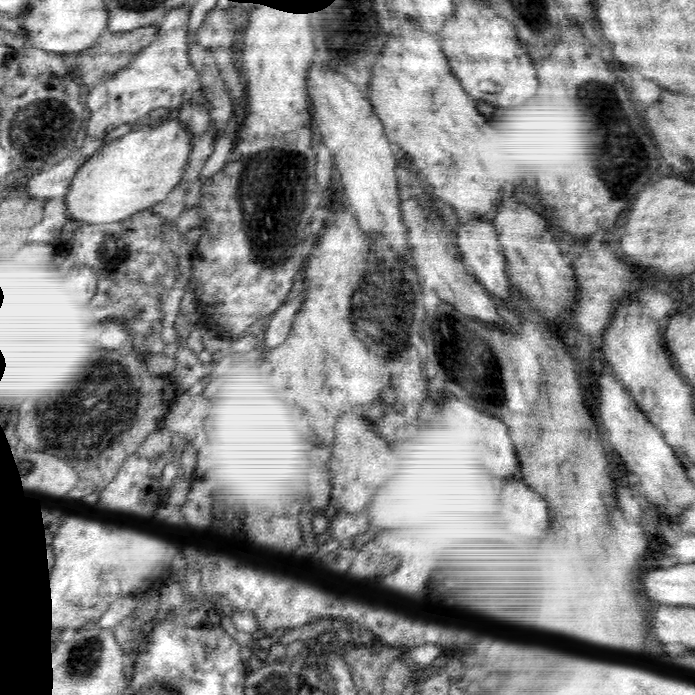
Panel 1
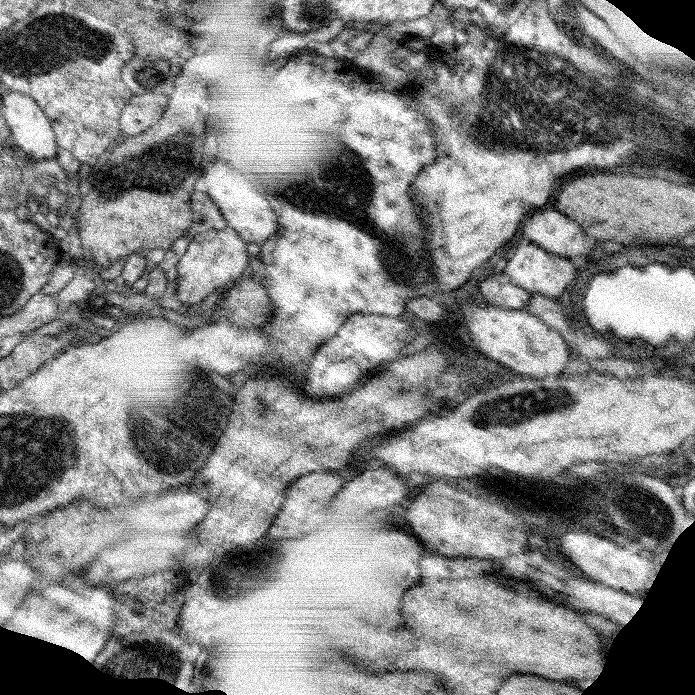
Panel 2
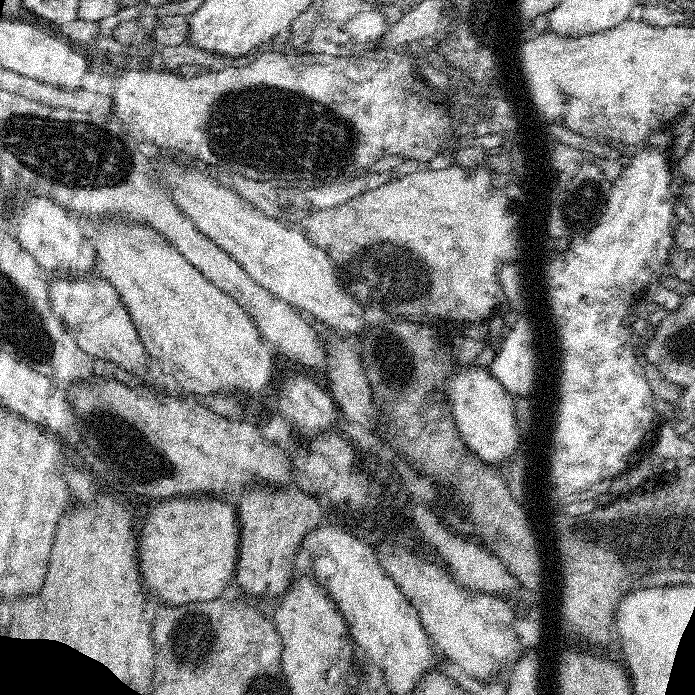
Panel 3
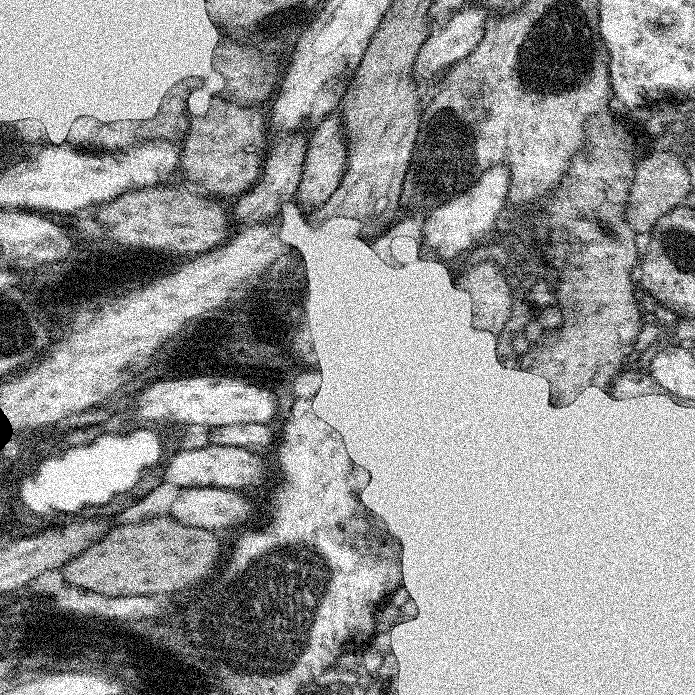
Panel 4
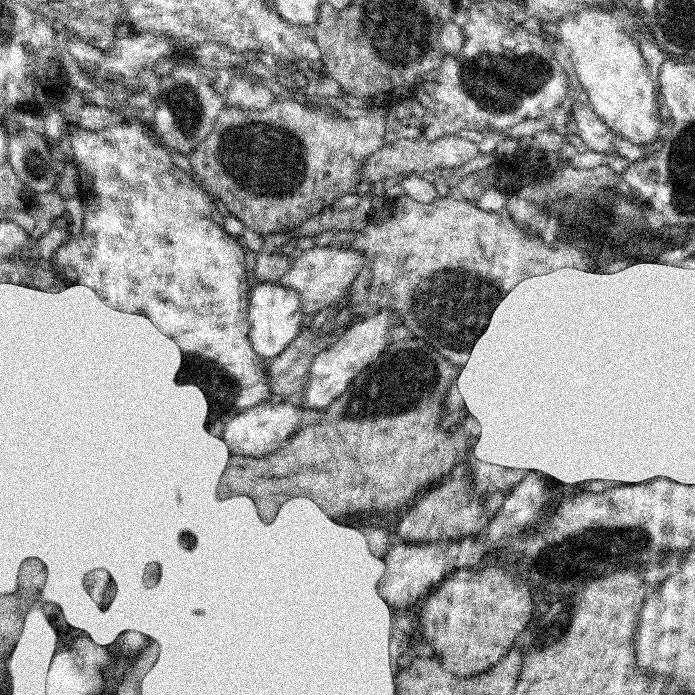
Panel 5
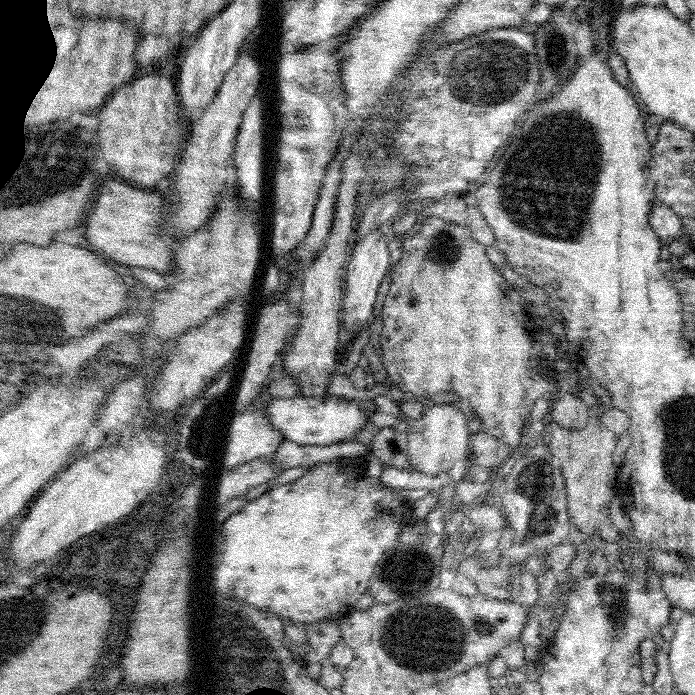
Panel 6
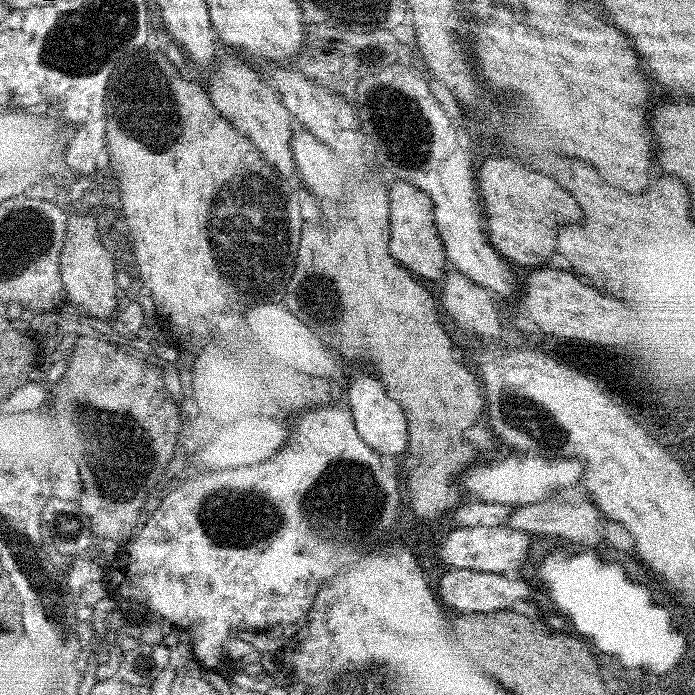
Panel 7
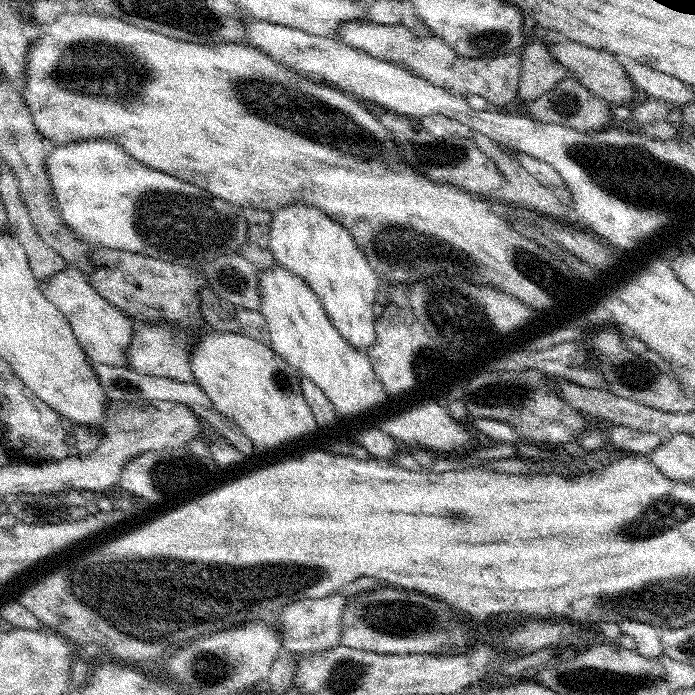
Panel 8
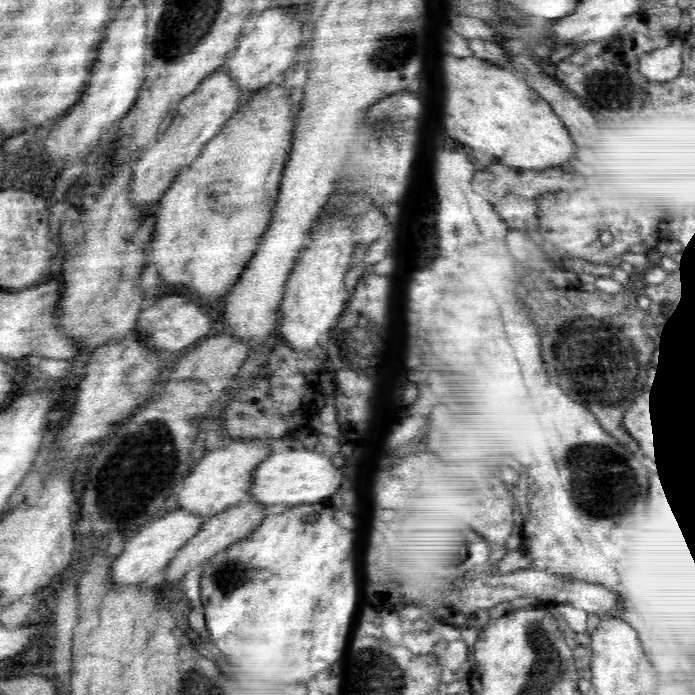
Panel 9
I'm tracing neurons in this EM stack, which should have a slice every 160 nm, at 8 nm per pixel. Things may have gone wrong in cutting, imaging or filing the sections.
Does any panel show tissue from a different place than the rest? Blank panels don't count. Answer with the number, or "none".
8

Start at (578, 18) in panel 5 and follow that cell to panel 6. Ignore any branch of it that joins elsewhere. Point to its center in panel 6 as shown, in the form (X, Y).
(684, 75)

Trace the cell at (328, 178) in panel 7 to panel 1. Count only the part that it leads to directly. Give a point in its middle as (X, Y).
(477, 242)

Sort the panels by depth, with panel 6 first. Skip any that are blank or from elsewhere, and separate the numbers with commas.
6, 9, 3, 1, 5, 7, 2, 4

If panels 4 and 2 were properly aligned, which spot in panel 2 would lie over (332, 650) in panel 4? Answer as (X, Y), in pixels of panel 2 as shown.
(457, 52)

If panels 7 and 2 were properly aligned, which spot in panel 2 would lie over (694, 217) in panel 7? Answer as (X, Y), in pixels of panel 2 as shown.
(534, 685)

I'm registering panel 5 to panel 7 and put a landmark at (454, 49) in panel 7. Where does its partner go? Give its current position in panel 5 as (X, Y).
(636, 522)

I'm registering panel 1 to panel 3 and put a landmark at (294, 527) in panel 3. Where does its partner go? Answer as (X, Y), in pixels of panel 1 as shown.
(635, 323)

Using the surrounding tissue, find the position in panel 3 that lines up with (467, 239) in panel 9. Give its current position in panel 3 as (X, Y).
(354, 87)

